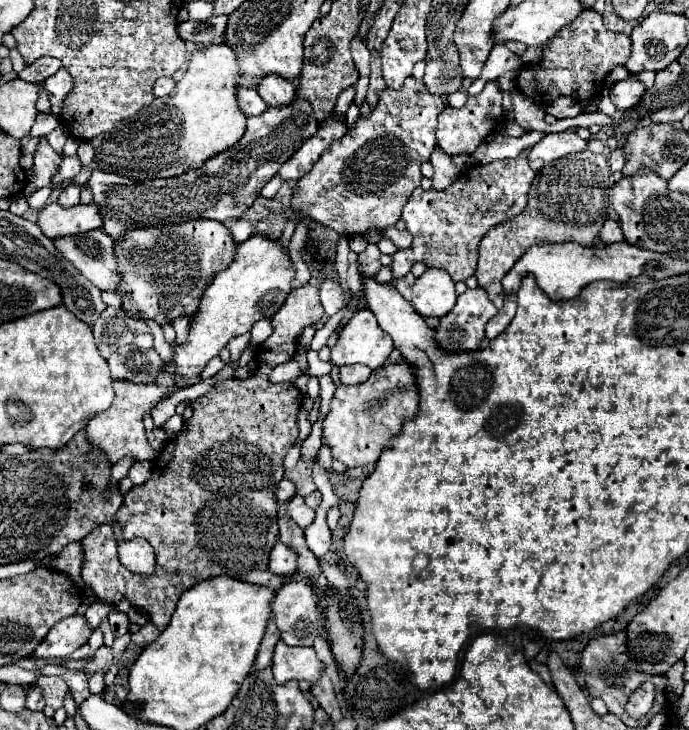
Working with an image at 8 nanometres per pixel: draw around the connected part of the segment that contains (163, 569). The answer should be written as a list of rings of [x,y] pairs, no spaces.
[[[311,284],[293,290],[277,316],[273,316],[275,332],[257,348],[257,372],[247,380],[221,380],[207,394],[193,400],[191,420],[185,424],[185,430],[175,440],[165,444],[159,458],[153,462],[155,468],[151,478],[141,486],[133,486],[125,494],[125,502],[117,510],[115,522],[122,527],[124,540],[141,536],[153,546],[157,564],[151,576],[133,574],[125,566],[121,566],[121,562],[117,560],[118,541],[113,534],[115,524],[101,524],[81,540],[85,556],[81,576],[83,582],[93,588],[99,600],[107,600],[115,606],[125,596],[135,608],[141,608],[145,614],[149,614],[149,620],[157,626],[159,632],[163,632],[175,612],[181,594],[201,580],[225,574],[249,584],[269,586],[273,590],[289,582],[289,576],[269,574],[269,552],[279,536],[279,504],[275,492],[285,472],[283,458],[299,436],[297,412],[301,408],[301,392],[289,382],[271,384],[267,378],[273,366],[279,366],[295,356],[299,348],[297,338],[301,336],[303,328],[317,324],[321,318],[323,306],[319,302],[319,290]]]

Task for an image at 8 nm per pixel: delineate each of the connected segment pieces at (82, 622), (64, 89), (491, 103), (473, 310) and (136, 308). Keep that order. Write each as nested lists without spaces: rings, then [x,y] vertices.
[[[73,614],[65,620],[57,622],[53,630],[49,630],[49,636],[37,646],[37,652],[33,656],[37,658],[63,658],[83,644],[87,644],[93,628],[87,624],[85,616]]]
[[[61,68],[57,74],[49,76],[45,82],[43,82],[47,94],[49,94],[49,100],[51,100],[51,110],[55,116],[61,116],[63,112],[63,102],[67,98],[67,94],[73,90],[73,78],[69,72],[65,72],[65,68]]]
[[[489,82],[481,94],[469,96],[463,108],[445,108],[439,116],[437,126],[437,144],[447,154],[473,154],[477,146],[505,122],[505,112],[501,106],[501,88],[497,82]]]
[[[475,288],[475,290],[467,290],[465,294],[461,294],[457,298],[455,308],[441,318],[441,324],[437,328],[437,342],[443,350],[449,352],[471,352],[479,348],[479,342],[485,338],[485,324],[497,314],[497,308],[493,306],[493,302],[489,300],[487,292],[483,288]]]
[[[217,220],[131,228],[115,240],[117,272],[121,276],[115,292],[121,296],[121,308],[135,320],[155,320],[159,326],[171,324],[179,316],[193,318],[207,284],[233,262],[237,246],[229,228]]]

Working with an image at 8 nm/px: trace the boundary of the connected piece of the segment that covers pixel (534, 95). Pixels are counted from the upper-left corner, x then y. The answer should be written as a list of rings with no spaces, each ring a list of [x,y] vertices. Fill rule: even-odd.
[[[583,10],[577,20],[563,28],[553,40],[539,64],[523,66],[517,74],[517,90],[537,104],[545,106],[559,96],[571,96],[579,102],[589,100],[597,94],[597,86],[603,84],[605,76],[613,66],[625,66],[631,56],[631,38],[625,34],[609,32],[601,22],[601,14],[595,10]]]

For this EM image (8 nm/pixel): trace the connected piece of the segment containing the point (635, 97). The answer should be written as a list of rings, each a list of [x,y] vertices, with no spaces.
[[[629,76],[627,80],[617,82],[611,88],[611,100],[619,110],[629,110],[629,108],[633,108],[633,106],[637,106],[641,102],[645,90],[647,88],[645,88],[645,84],[641,80],[637,80],[635,76]]]

